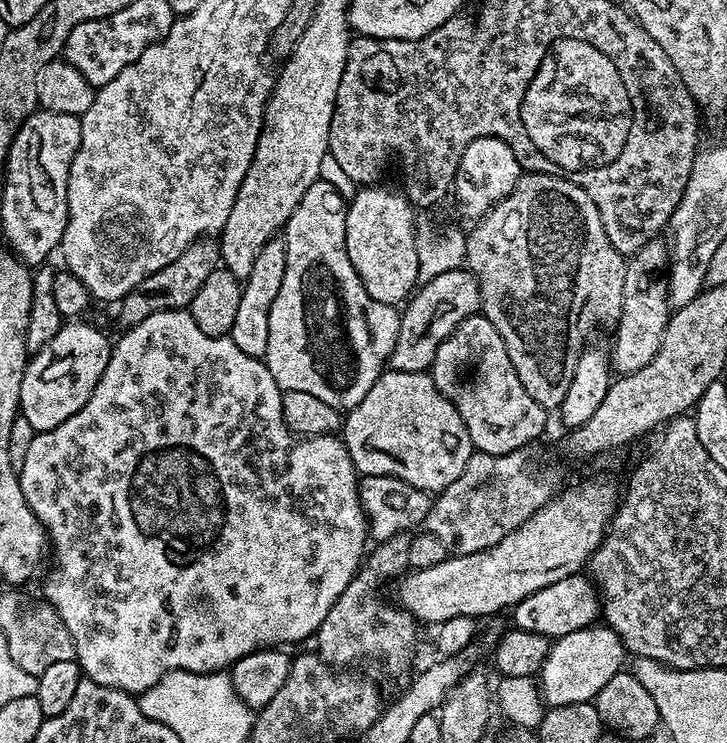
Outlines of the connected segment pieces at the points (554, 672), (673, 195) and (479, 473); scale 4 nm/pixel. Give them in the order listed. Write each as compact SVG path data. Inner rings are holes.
M607 626L596 627L579 628L551 641L538 665L538 691L548 708L595 701L602 686L625 667L626 649L618 635Z
M656 56L656 68L648 68L648 76L644 76L644 72L636 72L636 84L640 84L640 96L636 96L635 108L640 108L640 112L636 112L636 124L627 121L622 136L624 145L619 145L618 151L608 163L598 164L595 168L582 168L575 173L574 179L579 188L586 190L590 202L594 202L604 228L621 228L624 232L631 228L644 228L640 232L640 240L648 244L660 231L665 231L683 196L692 163L698 153L696 135L700 132L700 116L696 113L697 97L682 82L678 70L672 72L672 68L664 64L664 56Z
M474 452L467 460L466 468L434 499L424 526L431 534L441 539L449 555L469 556L492 548L505 537L507 527L498 517L497 503L492 497L493 475L490 474L492 458Z

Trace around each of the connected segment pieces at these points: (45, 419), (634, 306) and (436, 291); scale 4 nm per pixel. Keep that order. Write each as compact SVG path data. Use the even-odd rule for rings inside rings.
M68 322L39 348L29 359L20 391L20 415L30 422L33 433L49 432L66 418L78 414L82 406L94 394L94 386L102 378L106 370L106 362L112 353L110 340L107 340L96 328L91 328L84 322Z
M628 266L625 270L625 285L622 286L620 320L616 324L614 339L610 344L611 371L617 377L629 376L642 368L660 345L664 327L668 325L670 312L666 292L644 268Z
M466 270L443 272L423 286L425 288L421 287L400 312L397 341L386 359L387 367L393 372L428 372L436 356L436 347L480 307L480 293Z

